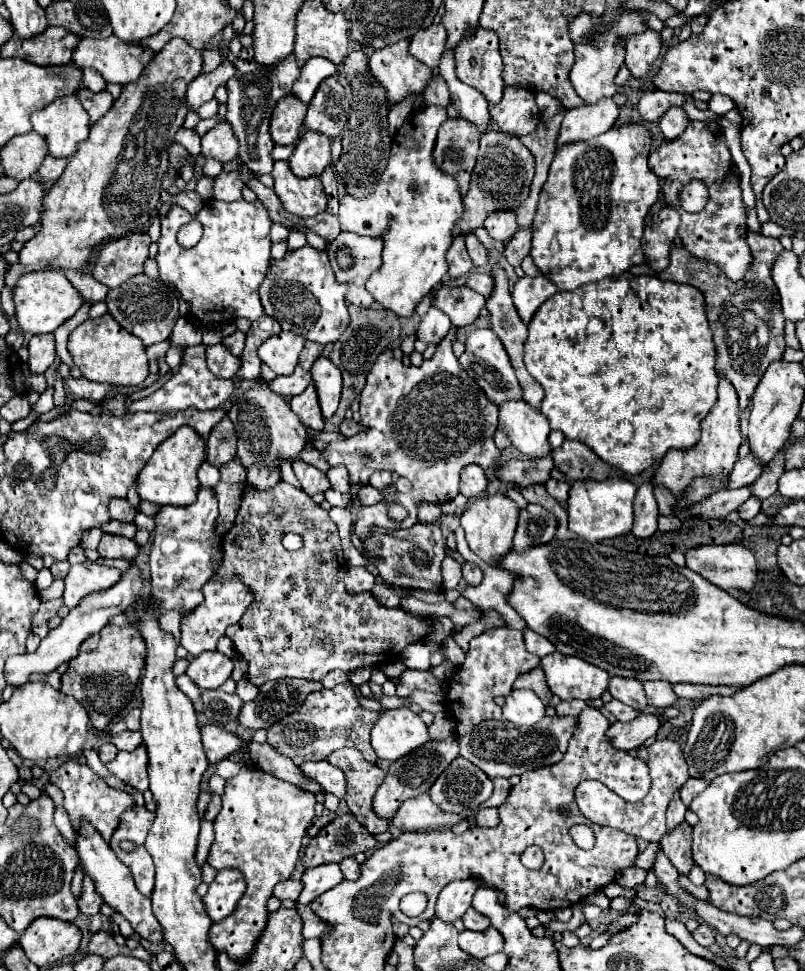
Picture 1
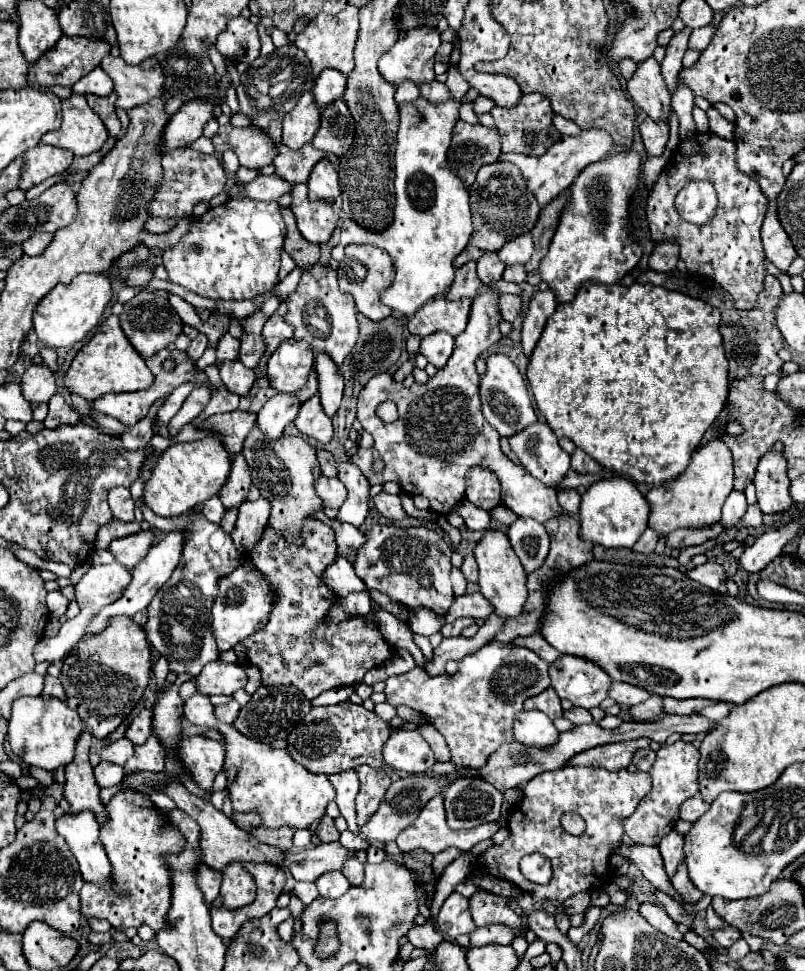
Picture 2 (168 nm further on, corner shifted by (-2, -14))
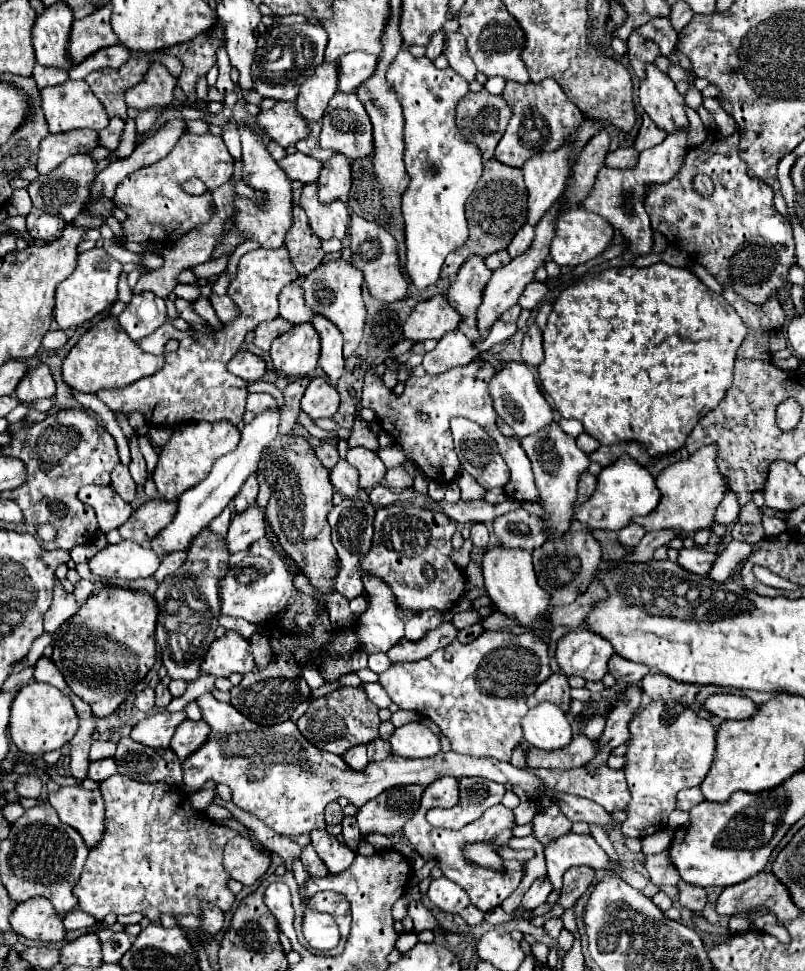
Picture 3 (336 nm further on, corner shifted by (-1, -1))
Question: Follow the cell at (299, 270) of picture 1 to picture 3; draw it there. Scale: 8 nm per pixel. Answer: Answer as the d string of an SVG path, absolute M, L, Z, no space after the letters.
M331 260L327 264L321 264L317 270L313 270L313 274L309 274L303 284L305 284L305 302L309 302L313 312L323 314L333 324L337 324L337 328L343 332L343 338L345 338L343 356L349 358L357 350L363 338L363 326L367 316L367 310L361 298L361 284L363 284L361 270L357 270L355 266L349 266L349 262L345 260Z

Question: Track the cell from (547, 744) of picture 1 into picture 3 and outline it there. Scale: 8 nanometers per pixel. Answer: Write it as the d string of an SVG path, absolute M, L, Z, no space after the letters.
M713 694L705 700L705 708L719 716L721 720L743 720L751 718L759 704L755 704L747 696L735 696L735 694Z

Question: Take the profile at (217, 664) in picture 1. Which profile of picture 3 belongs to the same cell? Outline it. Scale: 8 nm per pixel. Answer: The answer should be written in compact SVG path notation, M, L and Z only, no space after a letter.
M227 630L221 638L217 638L209 652L205 654L201 668L205 674L213 676L231 676L233 672L247 674L255 668L253 654L251 654L251 642L241 636L235 630Z

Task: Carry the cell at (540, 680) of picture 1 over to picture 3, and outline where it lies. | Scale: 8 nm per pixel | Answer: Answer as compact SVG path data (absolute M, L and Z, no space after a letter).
M551 674L551 678L545 680L537 688L535 698L537 698L537 702L553 702L563 712L569 712L569 704L571 704L569 692L571 692L571 686L567 682L567 676L563 676L563 674Z

